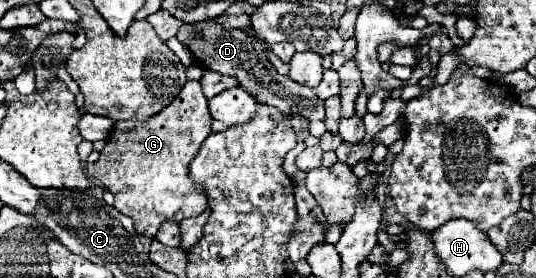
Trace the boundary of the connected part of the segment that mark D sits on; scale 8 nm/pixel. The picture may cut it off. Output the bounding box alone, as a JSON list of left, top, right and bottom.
[178,22,324,120]

